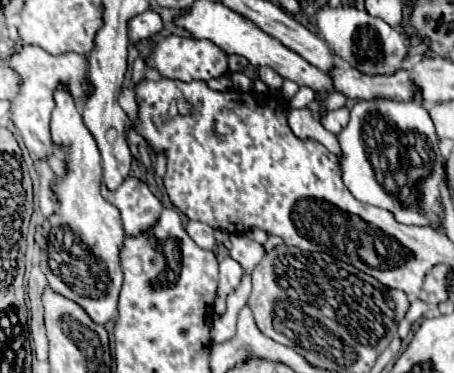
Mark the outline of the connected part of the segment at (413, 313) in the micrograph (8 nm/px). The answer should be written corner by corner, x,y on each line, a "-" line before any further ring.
413,298
413,300
411,300
411,308
409,308
407,316
405,316
405,318
403,318
403,322
399,324
399,336
401,336
401,338
405,338
405,336
407,336
407,332
409,332
409,328
411,328
411,324
413,324
415,320
419,320
427,310
429,310
429,306
427,306
423,300

